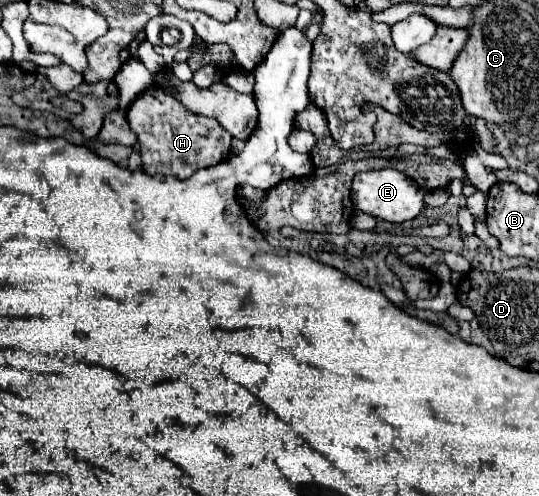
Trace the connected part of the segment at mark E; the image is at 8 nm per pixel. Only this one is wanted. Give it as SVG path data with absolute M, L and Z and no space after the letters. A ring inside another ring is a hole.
M379 169L379 171L363 171L355 175L353 187L351 187L351 199L355 207L367 215L373 215L377 219L389 221L389 223L403 223L415 219L425 203L423 203L423 189L413 181L407 179L403 173L395 169Z

